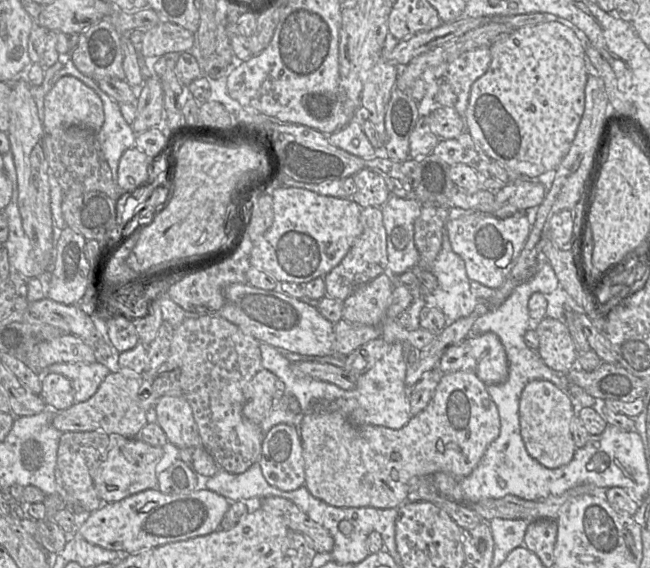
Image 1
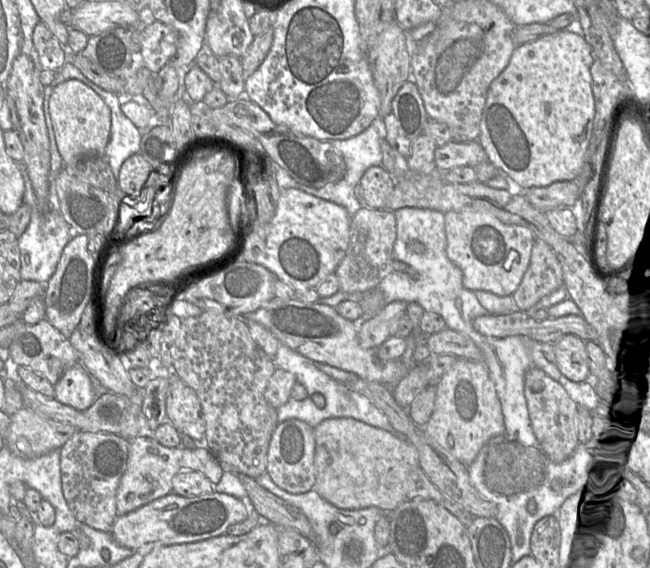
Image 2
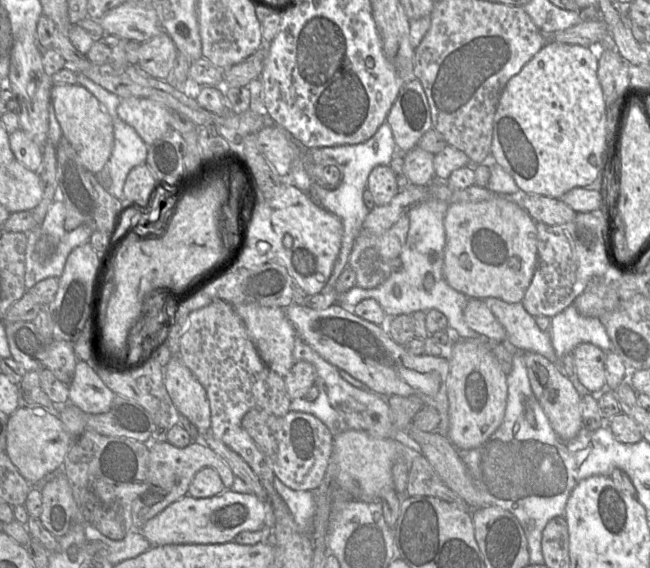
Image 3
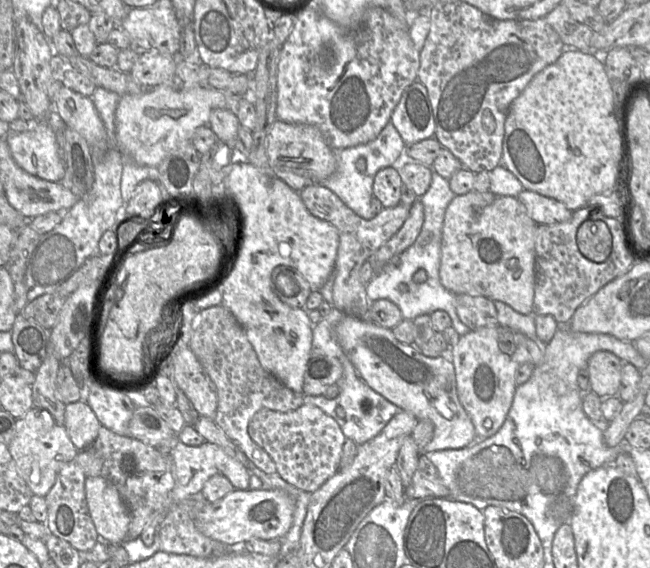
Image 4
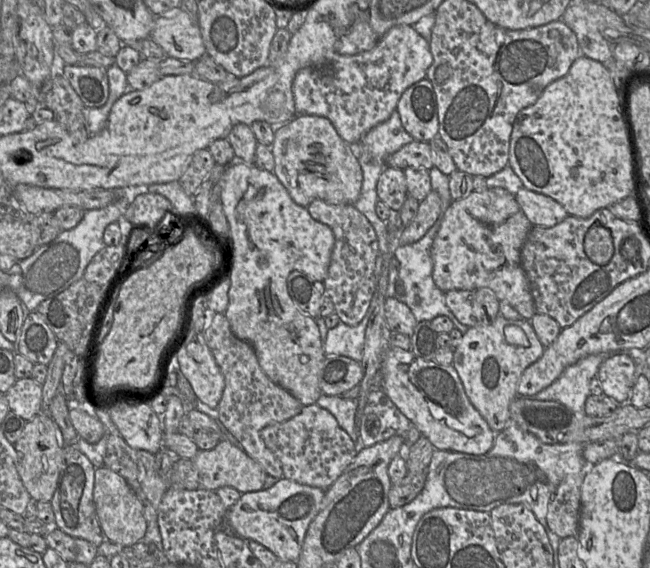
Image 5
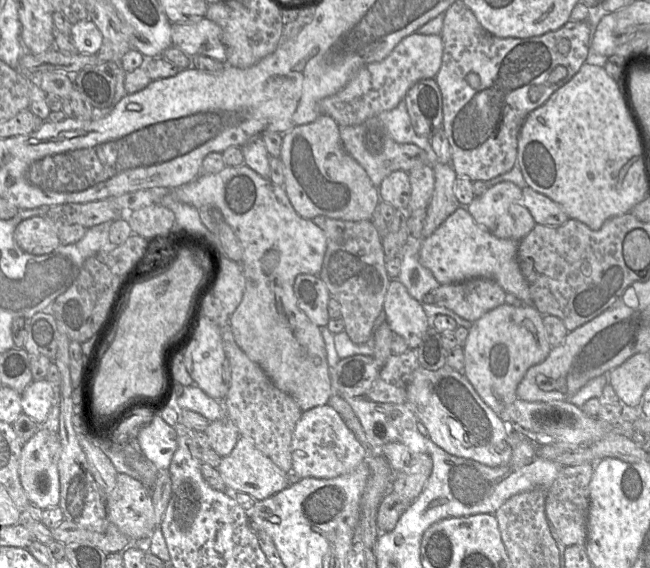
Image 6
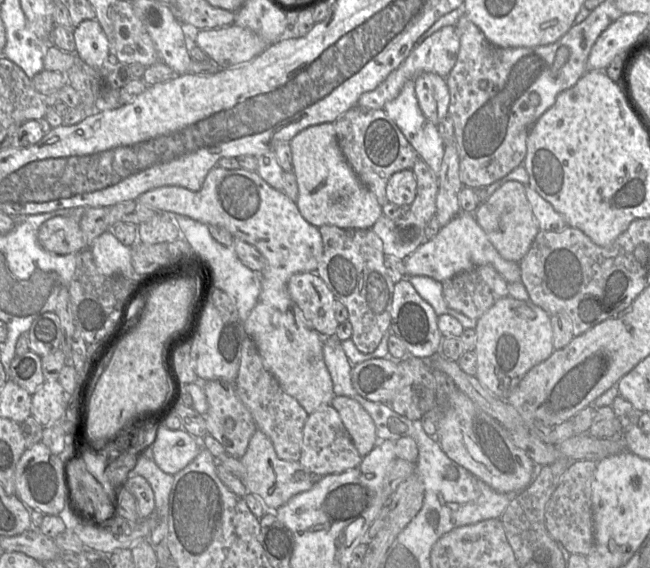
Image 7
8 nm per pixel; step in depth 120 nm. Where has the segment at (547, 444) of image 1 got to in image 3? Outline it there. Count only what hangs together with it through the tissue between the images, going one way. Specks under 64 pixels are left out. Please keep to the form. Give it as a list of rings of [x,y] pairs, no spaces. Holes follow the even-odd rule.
[[[535,352],[523,353],[532,391],[546,414],[550,425],[562,441],[575,438],[582,426],[581,398],[570,379],[550,360]]]

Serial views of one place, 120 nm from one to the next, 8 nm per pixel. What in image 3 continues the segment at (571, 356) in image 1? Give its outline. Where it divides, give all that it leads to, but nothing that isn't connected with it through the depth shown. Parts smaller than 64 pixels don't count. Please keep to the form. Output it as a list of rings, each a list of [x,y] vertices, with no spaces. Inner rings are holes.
[[[580,343],[572,351],[575,374],[582,385],[593,395],[599,395],[606,387],[606,352],[591,343]]]

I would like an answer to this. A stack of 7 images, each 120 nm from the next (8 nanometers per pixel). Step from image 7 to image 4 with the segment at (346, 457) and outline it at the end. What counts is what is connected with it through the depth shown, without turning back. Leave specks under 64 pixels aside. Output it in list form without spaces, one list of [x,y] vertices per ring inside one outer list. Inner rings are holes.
[[[303,404],[286,413],[263,408],[251,418],[247,430],[250,438],[270,455],[279,476],[298,489],[313,493],[339,469],[346,438],[339,424],[314,405]]]

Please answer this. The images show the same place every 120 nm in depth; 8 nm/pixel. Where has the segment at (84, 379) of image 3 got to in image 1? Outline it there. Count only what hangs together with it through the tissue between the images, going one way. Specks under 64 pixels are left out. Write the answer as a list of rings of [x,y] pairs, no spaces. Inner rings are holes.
[[[57,373],[44,374],[41,383],[40,396],[47,408],[62,411],[75,403],[72,385],[66,377]]]

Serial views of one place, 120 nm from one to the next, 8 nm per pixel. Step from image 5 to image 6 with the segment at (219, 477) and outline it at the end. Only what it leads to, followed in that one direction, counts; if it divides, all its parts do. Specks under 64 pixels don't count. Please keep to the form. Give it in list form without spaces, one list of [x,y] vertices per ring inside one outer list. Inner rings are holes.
[[[240,436],[232,452],[221,458],[216,468],[229,491],[239,491],[257,500],[266,499],[286,487],[295,479],[291,473],[282,471],[270,458],[264,455],[252,440]]]

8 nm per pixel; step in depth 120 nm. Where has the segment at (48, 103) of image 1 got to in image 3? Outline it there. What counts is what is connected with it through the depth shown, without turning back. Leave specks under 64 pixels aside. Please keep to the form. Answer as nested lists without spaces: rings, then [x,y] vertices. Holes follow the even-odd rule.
[[[78,83],[53,85],[51,99],[62,136],[75,149],[83,166],[94,174],[99,173],[106,166],[113,148],[113,122],[110,115],[98,99]]]

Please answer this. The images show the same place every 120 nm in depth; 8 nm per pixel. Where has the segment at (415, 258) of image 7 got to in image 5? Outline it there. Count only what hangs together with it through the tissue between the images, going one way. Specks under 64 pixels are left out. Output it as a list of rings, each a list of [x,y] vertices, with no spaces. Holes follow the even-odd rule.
[[[465,199],[453,200],[443,213],[431,246],[434,283],[444,293],[450,290],[489,288],[500,301],[507,301],[516,309],[523,319],[531,320],[536,309],[520,256],[533,225],[522,211],[500,225],[485,225],[468,213]]]

